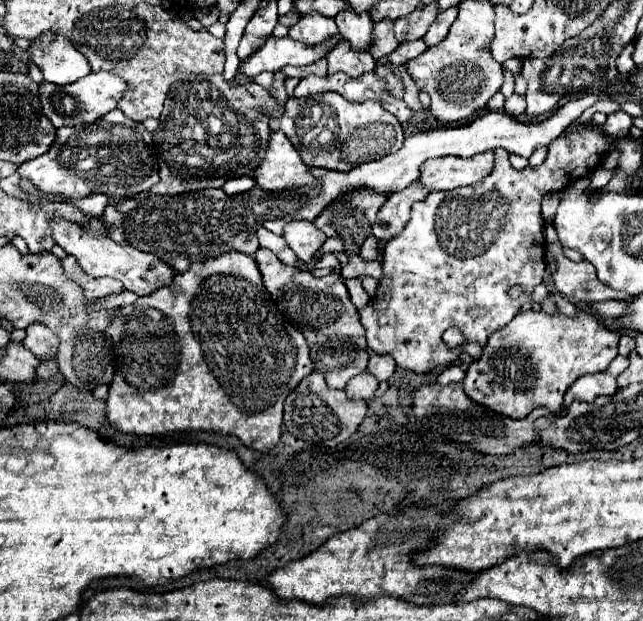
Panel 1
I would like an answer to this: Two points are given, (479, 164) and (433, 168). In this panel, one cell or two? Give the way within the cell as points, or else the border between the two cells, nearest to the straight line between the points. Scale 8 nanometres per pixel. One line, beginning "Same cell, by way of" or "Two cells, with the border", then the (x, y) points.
Same cell, by way of (463, 175)

